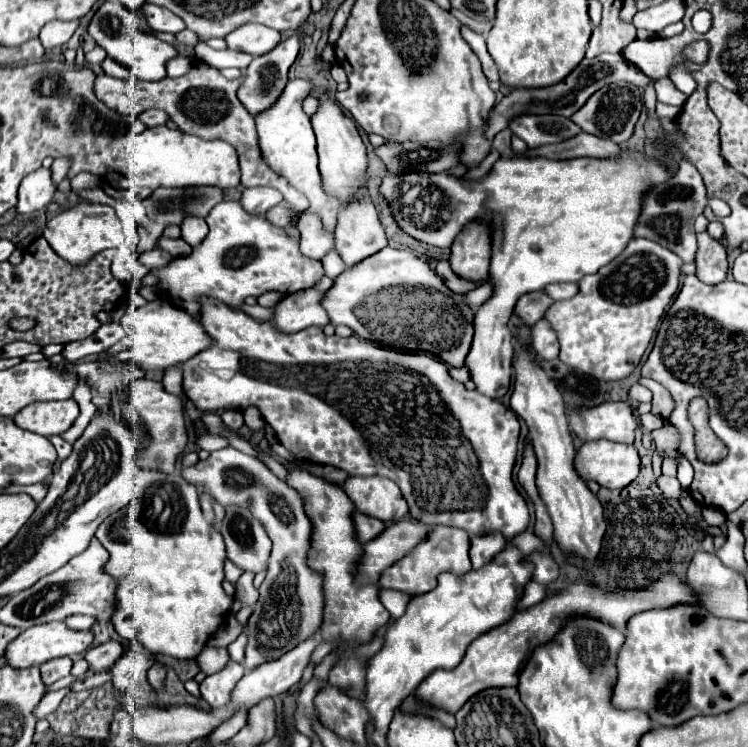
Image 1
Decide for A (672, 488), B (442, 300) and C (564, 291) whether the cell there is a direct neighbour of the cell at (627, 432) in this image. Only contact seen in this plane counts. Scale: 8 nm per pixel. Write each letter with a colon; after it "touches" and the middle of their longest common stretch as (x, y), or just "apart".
A: apart
B: apart
C: apart

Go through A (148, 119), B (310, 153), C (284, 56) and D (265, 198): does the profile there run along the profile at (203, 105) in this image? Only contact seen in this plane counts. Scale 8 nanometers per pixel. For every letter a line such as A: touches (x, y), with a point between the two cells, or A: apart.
A: touches (161, 110)
B: touches (274, 170)
C: touches (240, 100)
D: touches (268, 187)

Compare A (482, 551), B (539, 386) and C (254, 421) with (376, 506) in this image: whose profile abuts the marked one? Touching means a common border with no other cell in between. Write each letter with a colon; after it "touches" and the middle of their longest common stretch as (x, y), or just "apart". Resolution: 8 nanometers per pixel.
A: apart
B: apart
C: apart

